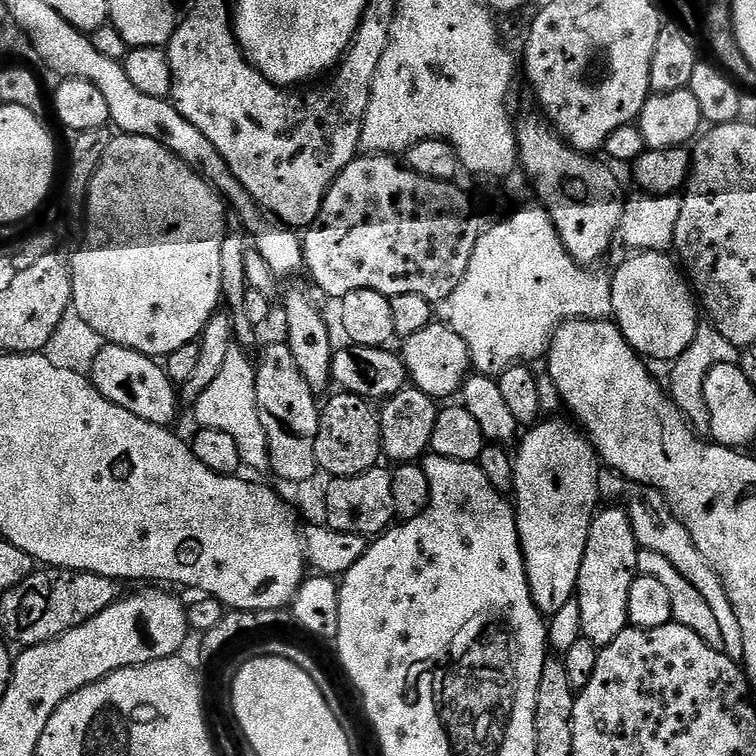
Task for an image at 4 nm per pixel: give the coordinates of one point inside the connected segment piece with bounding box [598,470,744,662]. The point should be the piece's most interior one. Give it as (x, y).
(656, 527)

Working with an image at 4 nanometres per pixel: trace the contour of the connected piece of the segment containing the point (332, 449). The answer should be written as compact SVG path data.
M343 390L337 393L327 397L328 405L325 403L320 413L316 463L321 473L329 472L332 478L357 476L381 463L380 417L377 409L361 396Z

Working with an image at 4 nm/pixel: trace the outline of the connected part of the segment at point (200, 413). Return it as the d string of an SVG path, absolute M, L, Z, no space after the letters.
M233 346L226 350L226 362L222 370L218 370L218 378L206 386L202 395L194 401L196 408L196 424L201 428L222 430L234 437L238 442L240 463L245 469L253 468L256 472L269 471L268 443L266 430L262 430L262 418L258 418L258 398L256 397L256 366L253 357L248 357L240 349Z

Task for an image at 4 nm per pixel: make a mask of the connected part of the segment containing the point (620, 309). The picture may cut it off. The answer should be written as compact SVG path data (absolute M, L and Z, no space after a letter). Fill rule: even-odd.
M640 250L629 256L632 257L622 263L611 277L614 322L641 357L675 362L690 342L694 342L698 331L698 308L694 303L693 289L671 255L668 257L664 252Z

